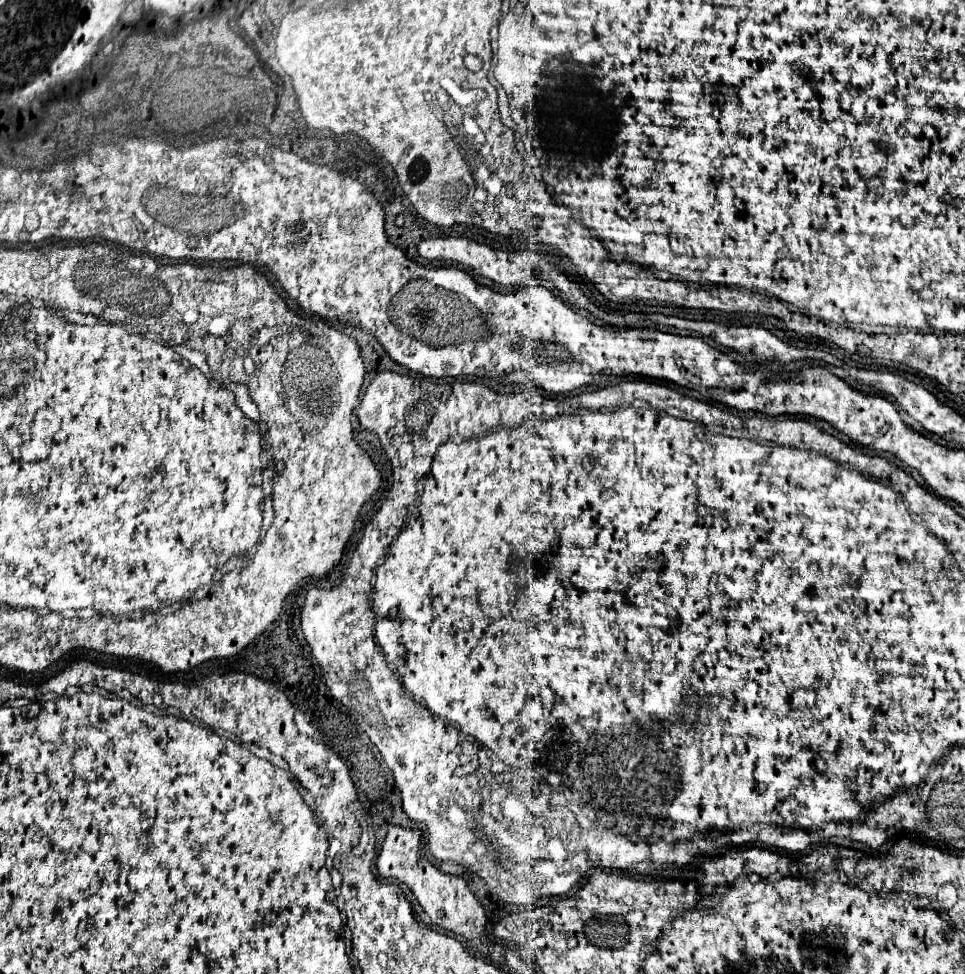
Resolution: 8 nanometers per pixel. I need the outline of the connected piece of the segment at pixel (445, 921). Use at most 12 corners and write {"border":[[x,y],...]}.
{"border":[[391,828],[377,858],[435,926],[487,940],[463,878],[427,860],[423,832]]}

